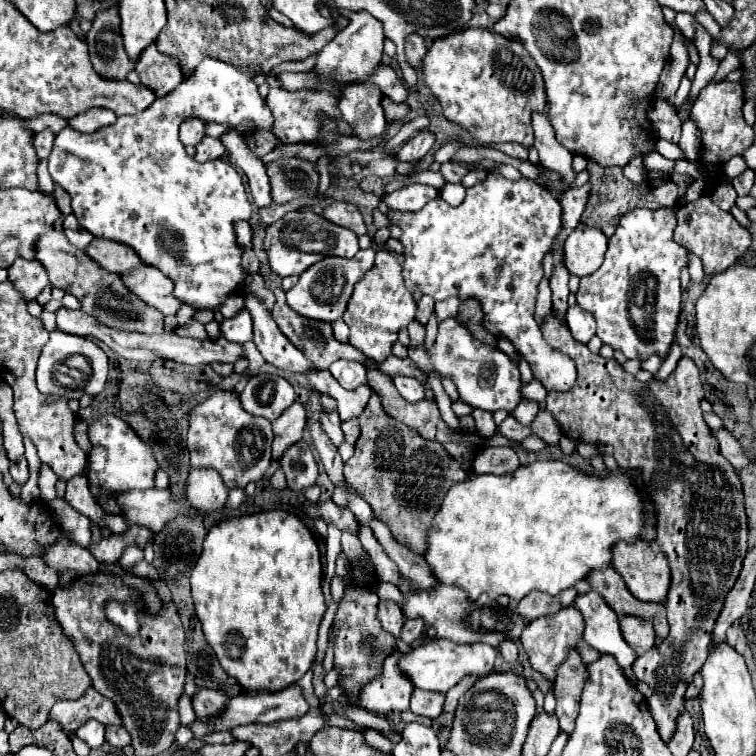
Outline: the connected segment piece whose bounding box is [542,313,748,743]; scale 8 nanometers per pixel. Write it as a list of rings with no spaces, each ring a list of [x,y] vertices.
[[[554,313],[544,321],[542,335],[546,343],[550,343],[554,349],[566,353],[578,369],[576,385],[566,393],[548,393],[546,409],[556,417],[556,421],[562,427],[562,433],[568,439],[584,441],[590,445],[612,445],[614,459],[620,471],[640,473],[644,487],[658,511],[656,547],[664,551],[672,569],[672,583],[668,599],[664,603],[668,611],[670,633],[658,647],[638,657],[632,665],[632,671],[640,681],[654,689],[654,695],[648,697],[648,709],[652,711],[654,707],[652,719],[656,721],[662,741],[668,743],[676,731],[678,717],[684,713],[686,687],[690,685],[694,673],[700,671],[700,665],[704,665],[704,661],[708,659],[712,627],[720,615],[728,591],[738,579],[742,559],[746,555],[748,525],[744,513],[742,483],[736,469],[720,455],[716,439],[712,437],[710,427],[702,419],[700,401],[704,399],[704,387],[700,383],[700,371],[692,363],[692,359],[682,357],[676,369],[670,373],[670,377],[666,381],[656,381],[654,387],[652,383],[636,381],[614,359],[602,359],[598,353],[590,353],[586,345],[574,341],[568,327],[562,321],[558,321]]]

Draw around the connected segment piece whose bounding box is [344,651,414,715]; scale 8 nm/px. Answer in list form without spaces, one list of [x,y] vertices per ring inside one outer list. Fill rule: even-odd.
[[[394,651],[386,657],[380,677],[374,677],[368,685],[362,685],[354,699],[346,699],[346,705],[360,707],[368,713],[382,715],[390,711],[406,711],[414,687],[398,671],[400,653]]]

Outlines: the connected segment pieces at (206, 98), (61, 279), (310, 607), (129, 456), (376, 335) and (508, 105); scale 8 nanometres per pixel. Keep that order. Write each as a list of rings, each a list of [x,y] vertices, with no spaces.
[[[204,59],[198,69],[188,75],[172,93],[156,99],[146,111],[138,115],[118,117],[114,125],[102,127],[90,135],[64,127],[54,141],[54,149],[48,157],[48,173],[72,199],[72,211],[78,223],[98,239],[112,239],[124,243],[134,249],[144,265],[152,265],[160,269],[174,283],[174,293],[180,303],[192,305],[196,311],[216,311],[230,295],[242,295],[248,313],[252,313],[254,323],[254,345],[262,353],[262,357],[278,369],[292,373],[308,373],[318,367],[312,365],[300,349],[296,349],[284,333],[280,333],[278,325],[272,319],[272,311],[244,287],[246,273],[240,267],[242,249],[236,241],[234,223],[248,221],[252,217],[252,205],[246,197],[246,189],[242,177],[236,169],[222,161],[206,161],[196,163],[186,155],[184,145],[178,139],[178,127],[188,117],[202,117],[204,121],[218,121],[238,125],[244,119],[256,121],[258,129],[268,131],[272,125],[266,101],[258,95],[258,87],[254,85],[254,75],[244,67],[234,67],[222,63],[218,59]]]
[[[52,231],[40,235],[36,241],[36,261],[40,261],[48,273],[48,279],[54,287],[64,289],[66,293],[78,297],[82,311],[96,317],[100,323],[118,329],[118,331],[136,331],[136,333],[164,333],[162,319],[164,315],[148,305],[144,305],[136,295],[124,289],[120,275],[100,269],[84,251],[72,247],[62,231]]]
[[[268,511],[214,525],[206,539],[198,563],[190,575],[192,599],[202,631],[214,649],[220,665],[246,691],[282,691],[294,685],[316,657],[318,627],[326,611],[320,589],[322,565],[314,535],[304,523],[286,511]]]
[[[100,415],[98,419],[94,419],[94,423],[88,427],[88,439],[92,443],[86,473],[90,493],[106,513],[122,515],[122,509],[116,503],[116,497],[120,493],[154,487],[154,475],[158,469],[154,453],[148,445],[142,443],[134,429],[116,415]]]
[[[380,249],[376,253],[372,271],[368,271],[364,279],[358,281],[348,301],[348,309],[342,317],[350,327],[350,345],[360,349],[366,357],[374,359],[376,363],[380,363],[390,355],[390,349],[398,339],[398,331],[408,327],[408,323],[414,319],[414,313],[416,313],[416,301],[404,285],[402,267],[398,259],[390,251]]]
[[[466,29],[462,33],[436,39],[424,57],[424,81],[426,87],[432,89],[436,101],[442,105],[446,119],[466,129],[476,141],[484,145],[512,141],[524,147],[532,147],[532,113],[548,111],[544,79],[530,53],[518,41],[506,39],[486,29]]]

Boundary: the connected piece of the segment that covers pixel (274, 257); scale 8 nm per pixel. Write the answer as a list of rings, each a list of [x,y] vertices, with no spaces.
[[[292,211],[286,213],[280,221],[270,225],[266,229],[266,239],[264,239],[264,249],[268,253],[270,267],[276,275],[286,277],[286,275],[300,275],[308,267],[312,267],[316,261],[324,257],[354,257],[358,253],[358,237],[338,225],[332,225],[328,219],[322,215],[316,215],[312,211]]]

